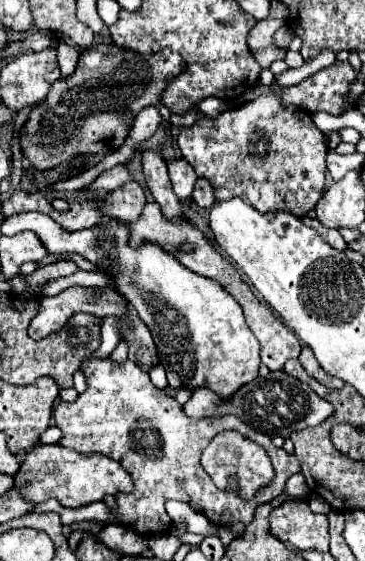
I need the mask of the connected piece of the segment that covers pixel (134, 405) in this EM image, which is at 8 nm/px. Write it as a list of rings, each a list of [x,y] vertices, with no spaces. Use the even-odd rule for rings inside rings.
[[[91,359],[83,361],[87,389],[79,395],[77,401],[65,403],[61,401],[55,411],[55,425],[61,429],[59,445],[77,449],[77,453],[101,453],[113,457],[123,465],[123,469],[131,475],[135,491],[129,495],[119,495],[117,509],[111,509],[111,521],[115,525],[127,525],[135,529],[139,535],[155,535],[159,529],[169,531],[173,525],[171,517],[165,511],[165,501],[175,499],[187,503],[195,513],[207,515],[209,523],[227,527],[231,523],[249,525],[255,517],[255,509],[283,493],[287,479],[299,473],[299,461],[293,455],[277,449],[271,439],[263,433],[255,433],[249,425],[239,421],[237,417],[209,417],[193,421],[189,419],[181,405],[165,395],[165,391],[157,389],[145,371],[141,371],[133,361],[125,361],[123,365],[111,365],[111,359]],[[221,431],[239,431],[249,437],[257,445],[261,445],[277,471],[277,479],[273,489],[277,493],[259,493],[255,499],[244,500],[237,492],[236,478],[229,478],[228,488],[219,491],[211,477],[203,471],[199,459],[201,451],[211,443],[215,435]]]

